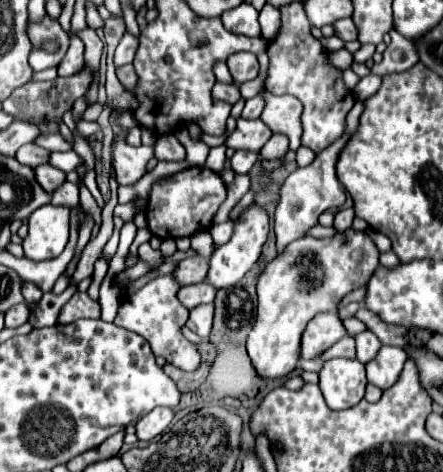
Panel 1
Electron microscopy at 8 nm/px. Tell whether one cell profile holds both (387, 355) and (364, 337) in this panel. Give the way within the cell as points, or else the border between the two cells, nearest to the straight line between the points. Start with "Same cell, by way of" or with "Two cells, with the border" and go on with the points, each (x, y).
Two cells, with the border (365, 365), (370, 360), (372, 360), (374, 356), (376, 356), (378, 350), (380, 350), (380, 348), (383, 346)

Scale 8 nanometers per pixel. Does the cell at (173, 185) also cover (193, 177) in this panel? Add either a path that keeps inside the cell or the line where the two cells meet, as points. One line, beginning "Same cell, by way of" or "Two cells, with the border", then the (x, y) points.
Same cell, by way of (183, 185)

